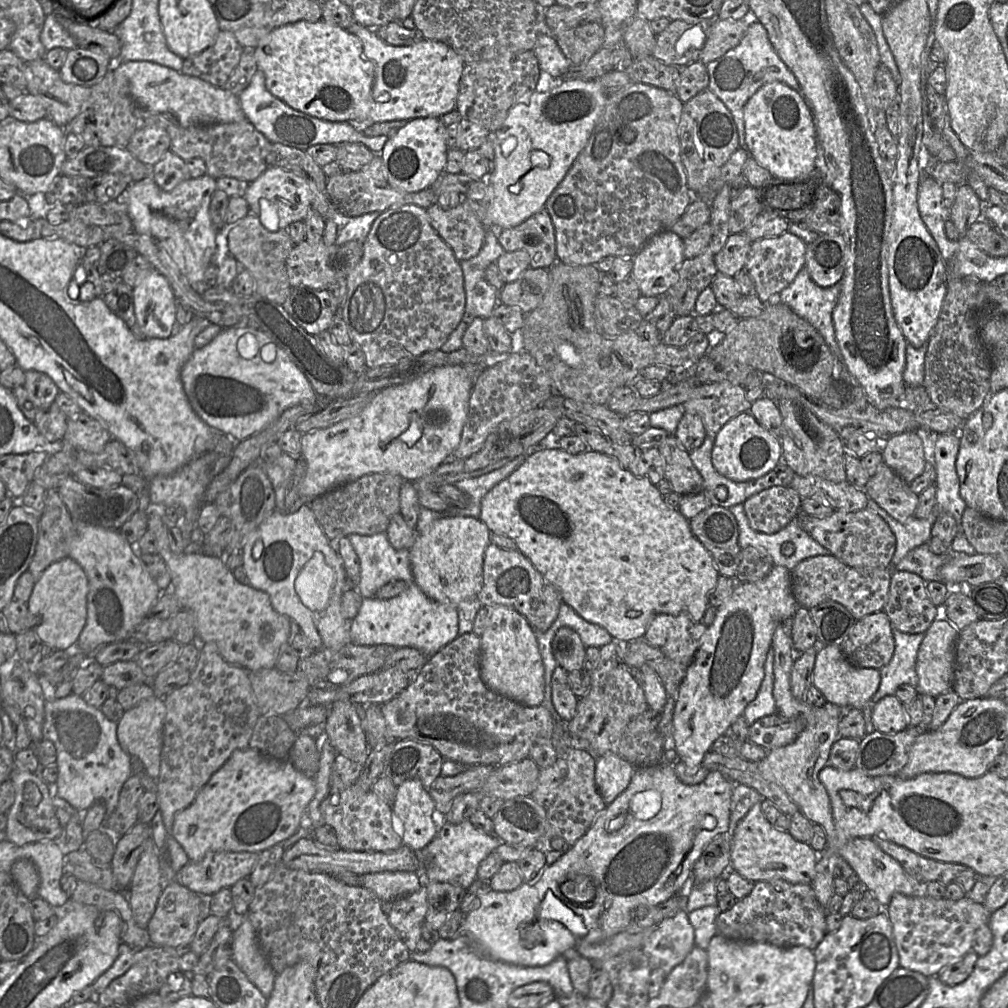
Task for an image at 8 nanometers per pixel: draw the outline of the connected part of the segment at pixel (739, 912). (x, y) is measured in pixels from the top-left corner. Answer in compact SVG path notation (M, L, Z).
M781 879L755 882L752 891L729 910L716 917L716 932L724 937L739 941L762 942L779 947L804 946L814 950L826 931L827 911L820 905L810 884L791 884Z

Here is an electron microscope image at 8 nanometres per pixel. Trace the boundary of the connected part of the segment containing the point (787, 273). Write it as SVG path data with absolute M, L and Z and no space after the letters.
M785 232L779 236L756 240L751 243L749 255L744 266L754 281L756 296L764 303L769 302L786 288L797 273L805 266L807 244L798 236Z

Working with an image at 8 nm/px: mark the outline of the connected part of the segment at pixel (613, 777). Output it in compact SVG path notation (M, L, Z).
M616 754L596 759L595 783L605 804L613 802L629 785L635 766Z

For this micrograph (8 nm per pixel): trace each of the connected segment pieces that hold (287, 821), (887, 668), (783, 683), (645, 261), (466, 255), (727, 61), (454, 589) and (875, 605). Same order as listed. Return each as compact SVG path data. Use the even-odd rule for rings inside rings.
M250 747L237 749L211 776L194 801L175 815L171 836L183 847L189 862L199 862L212 852L259 853L285 841L299 829L315 792L314 779L298 771L288 759L267 758Z
M892 628L892 633L895 642L894 653L890 662L879 669L881 680L871 704L888 695L894 695L900 685L908 684L915 688L918 685L916 660L924 633L908 634L896 628Z
M784 624L776 627L771 649L774 651L773 697L776 713L790 720L802 720L804 728L793 743L768 751L767 756L757 763L757 767L766 780L777 784L786 792L808 820L824 829L828 845L836 836L837 830L829 795L818 776L819 772L828 765L832 745L839 738L841 709L847 708L828 703L822 707L816 707L806 701L797 700L793 696L791 670L795 660L795 651Z
M664 230L653 236L632 258L630 275L636 280L641 295L660 297L678 280L684 259L683 239Z
M465 199L452 209L443 209L439 204L435 203L427 208L427 214L434 230L450 246L459 261L471 259L480 252L484 244L487 228Z
M752 20L740 43L718 59L706 64L709 75L708 90L713 92L731 112L737 127L739 146L745 149L743 108L750 97L763 85L781 82L800 91L800 85L772 46L765 27Z
M444 516L436 519L427 533L420 533L409 550L409 558L415 583L434 601L458 606L462 601L477 597L483 585L483 561L487 546L491 543L491 531L485 523L469 516Z
M817 555L799 562L790 571L791 589L800 607L813 608L824 601L843 605L856 619L883 611L892 575L890 568L850 567L835 556Z

